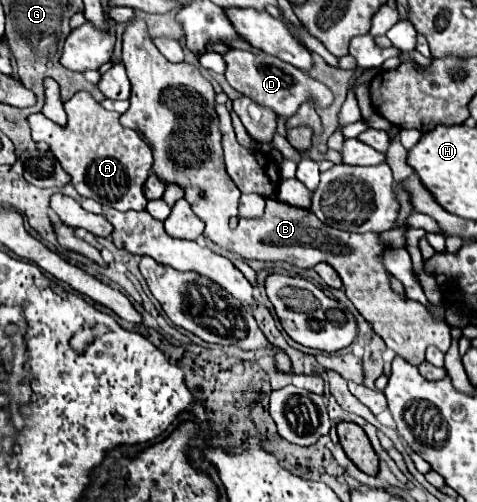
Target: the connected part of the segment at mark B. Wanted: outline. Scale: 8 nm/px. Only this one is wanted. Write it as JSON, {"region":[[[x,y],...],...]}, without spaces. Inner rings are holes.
{"region":[[[142,19],[130,21],[122,39],[122,63],[126,65],[132,83],[130,107],[120,115],[120,125],[136,129],[154,153],[152,171],[166,183],[176,183],[184,189],[192,211],[204,221],[204,235],[218,247],[256,261],[286,261],[300,269],[314,267],[320,261],[330,263],[342,283],[348,299],[368,319],[374,331],[386,345],[412,365],[424,361],[430,345],[442,353],[450,349],[450,325],[434,319],[424,305],[402,299],[390,289],[388,271],[378,255],[382,245],[376,233],[346,233],[324,225],[310,209],[286,205],[282,201],[268,201],[266,213],[258,219],[244,219],[238,215],[240,189],[224,171],[224,151],[220,135],[220,119],[214,109],[214,89],[200,71],[190,63],[170,63],[146,35]]]}

